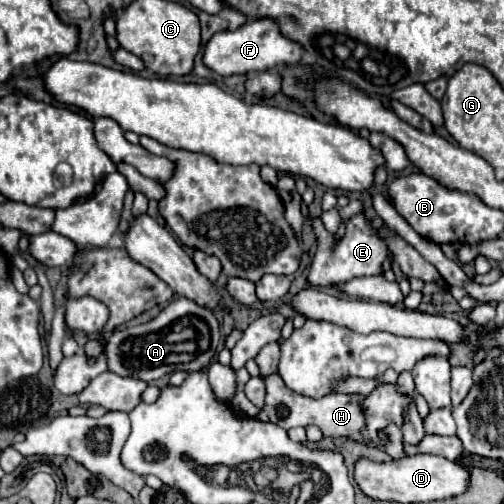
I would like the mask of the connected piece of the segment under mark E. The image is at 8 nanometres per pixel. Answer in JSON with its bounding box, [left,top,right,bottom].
[308,213,388,287]

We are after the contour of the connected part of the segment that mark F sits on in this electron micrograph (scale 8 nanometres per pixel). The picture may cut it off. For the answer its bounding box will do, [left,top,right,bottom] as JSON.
[202,19,302,75]

